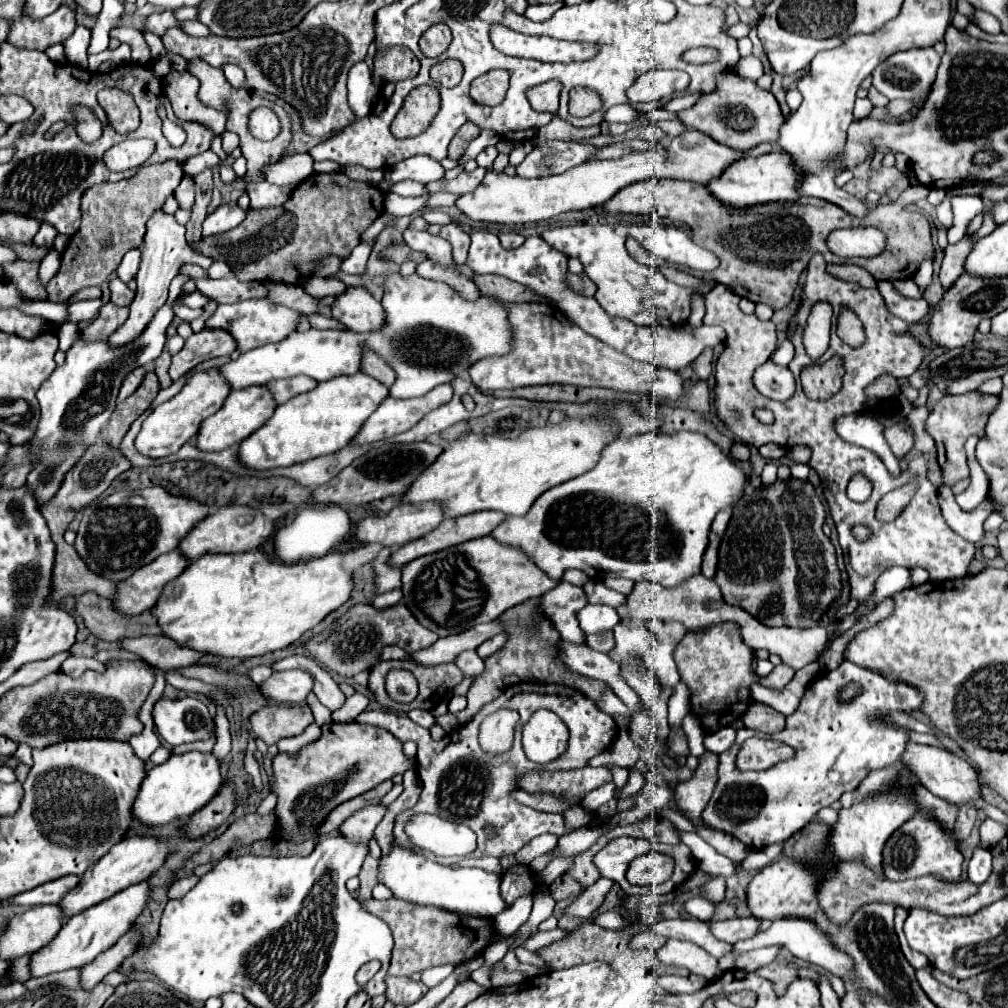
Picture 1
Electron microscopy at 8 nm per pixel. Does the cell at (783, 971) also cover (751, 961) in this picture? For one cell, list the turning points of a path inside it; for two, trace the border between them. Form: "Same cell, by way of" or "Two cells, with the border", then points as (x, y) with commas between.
Two cells, with the border (756, 973), (756, 970), (773, 962), (773, 959), (778, 956), (778, 952), (781, 949)

